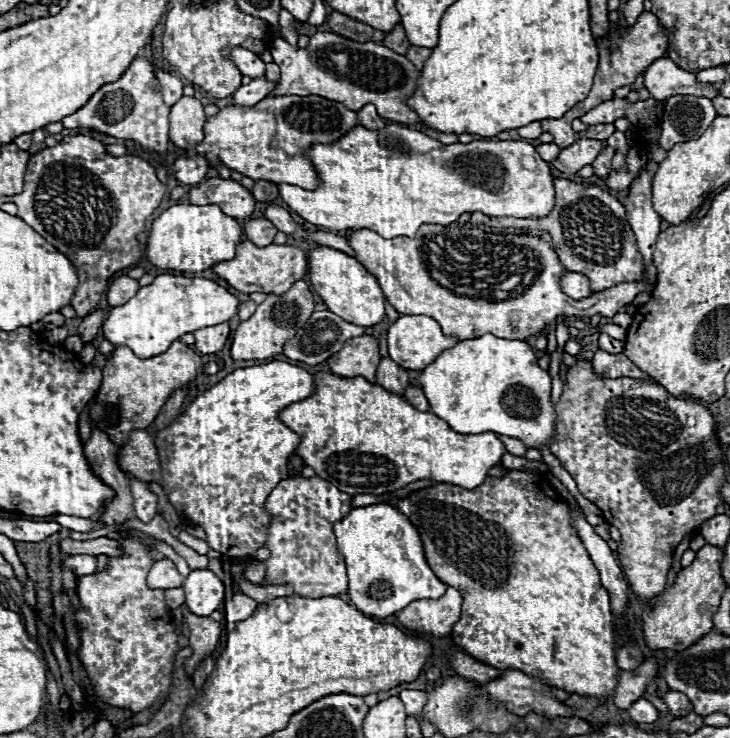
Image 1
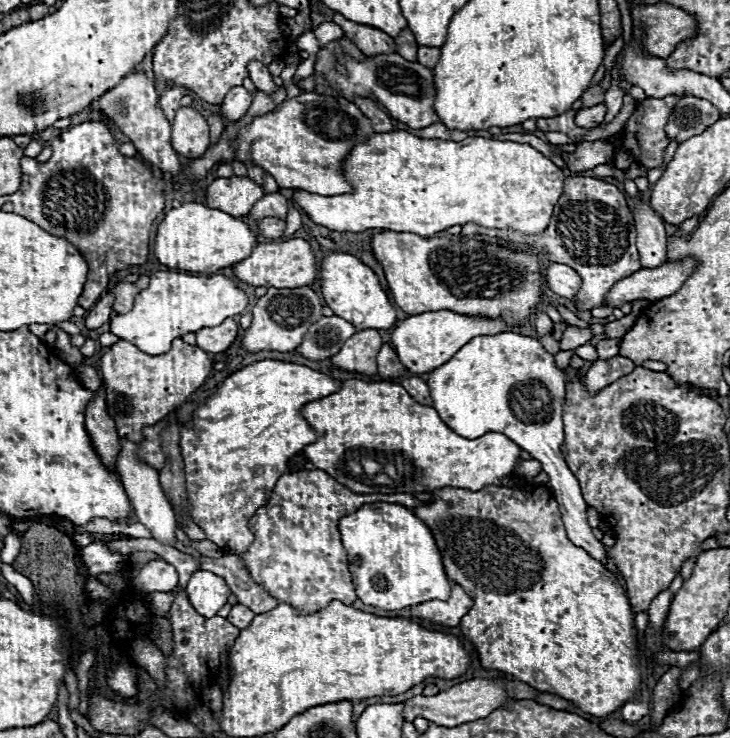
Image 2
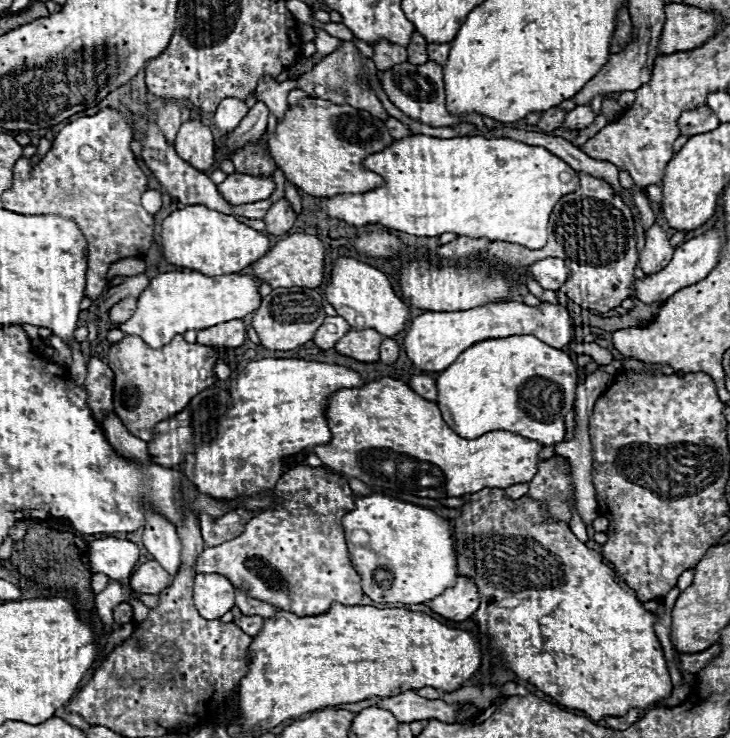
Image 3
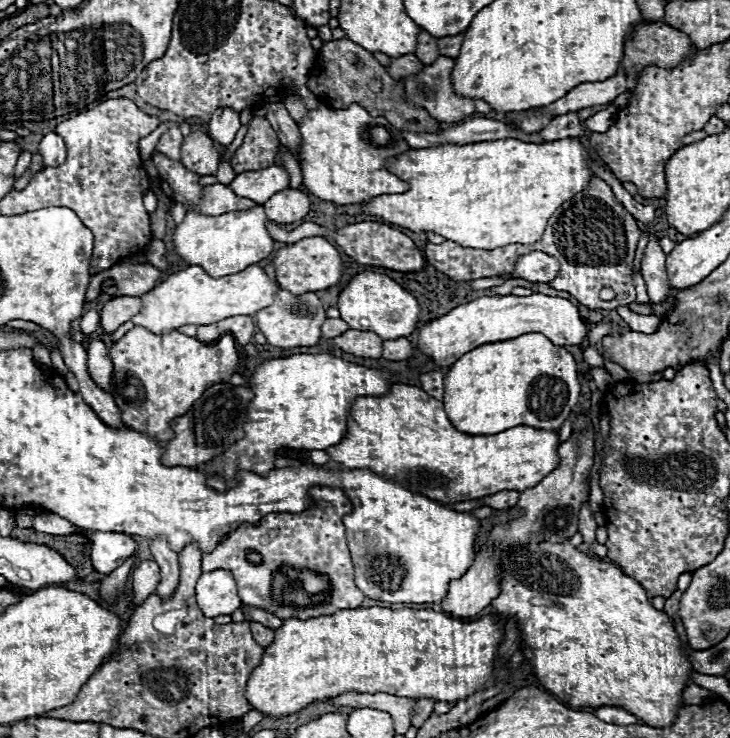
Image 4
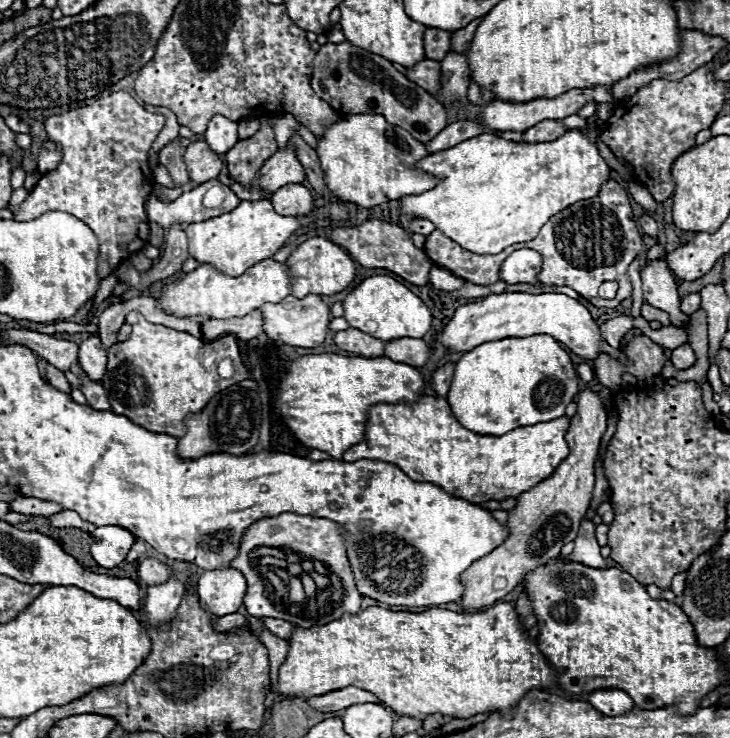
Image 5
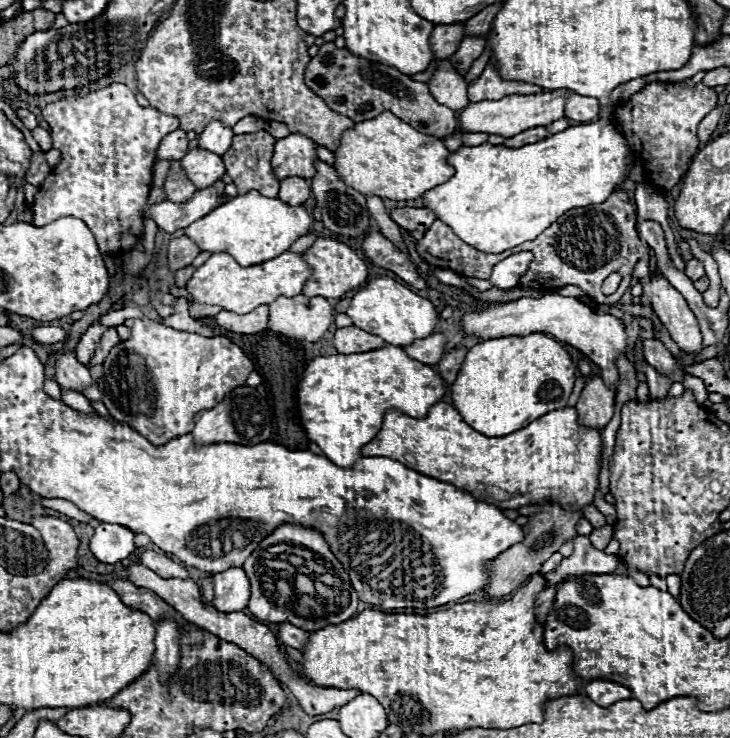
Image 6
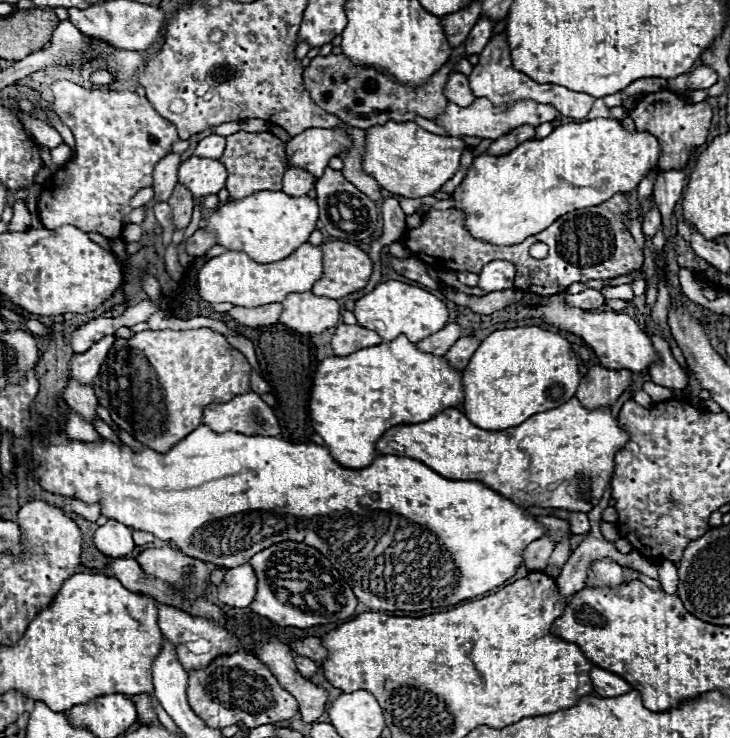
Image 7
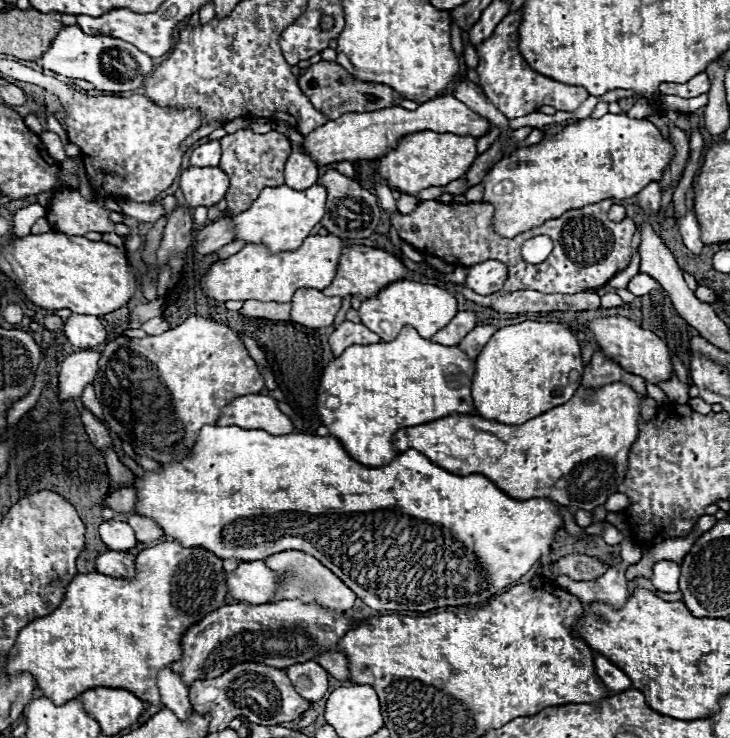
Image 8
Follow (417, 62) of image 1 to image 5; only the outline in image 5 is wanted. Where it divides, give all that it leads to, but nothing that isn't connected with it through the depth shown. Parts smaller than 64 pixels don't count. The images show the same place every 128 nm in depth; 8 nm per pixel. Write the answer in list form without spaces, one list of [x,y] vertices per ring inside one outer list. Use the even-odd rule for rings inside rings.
[[[476,18],[474,22],[470,22],[466,28],[460,28],[460,30],[456,30],[454,34],[452,34],[452,42],[450,42],[450,50],[454,50],[454,52],[466,52],[470,46],[470,42],[472,42],[472,38],[474,38],[474,32],[476,32],[476,28],[480,26],[480,22],[482,22],[482,18]]]

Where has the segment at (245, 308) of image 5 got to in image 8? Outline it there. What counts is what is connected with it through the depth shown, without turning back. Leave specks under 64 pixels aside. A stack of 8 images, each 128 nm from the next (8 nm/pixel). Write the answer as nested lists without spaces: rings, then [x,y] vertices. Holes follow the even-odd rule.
[[[336,234],[328,236],[308,236],[298,250],[286,250],[270,254],[264,244],[246,244],[240,252],[226,260],[212,264],[204,276],[204,292],[218,302],[228,300],[250,300],[258,298],[262,302],[290,302],[298,288],[324,290],[336,278],[336,268],[342,250],[348,244]]]

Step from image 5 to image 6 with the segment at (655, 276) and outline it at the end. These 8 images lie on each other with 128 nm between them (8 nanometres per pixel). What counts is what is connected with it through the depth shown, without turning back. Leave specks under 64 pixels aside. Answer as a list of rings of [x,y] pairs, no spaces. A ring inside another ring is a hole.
[[[656,276],[644,282],[644,296],[650,300],[654,312],[682,352],[696,356],[704,350],[698,320],[678,290],[674,290],[662,276]]]

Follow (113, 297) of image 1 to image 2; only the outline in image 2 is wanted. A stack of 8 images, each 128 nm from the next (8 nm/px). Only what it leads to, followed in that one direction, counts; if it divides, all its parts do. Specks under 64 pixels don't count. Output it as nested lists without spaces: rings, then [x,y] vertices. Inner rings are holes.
[[[118,282],[114,286],[114,296],[116,296],[116,302],[114,302],[114,312],[116,314],[126,314],[132,310],[134,306],[134,298],[136,294],[140,292],[134,284],[128,284],[128,282]]]

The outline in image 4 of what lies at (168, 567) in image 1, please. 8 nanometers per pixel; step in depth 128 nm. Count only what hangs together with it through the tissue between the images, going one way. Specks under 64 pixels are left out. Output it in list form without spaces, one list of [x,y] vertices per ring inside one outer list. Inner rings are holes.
[[[144,560],[134,568],[134,604],[142,604],[150,594],[154,594],[160,582],[160,568],[154,560]]]

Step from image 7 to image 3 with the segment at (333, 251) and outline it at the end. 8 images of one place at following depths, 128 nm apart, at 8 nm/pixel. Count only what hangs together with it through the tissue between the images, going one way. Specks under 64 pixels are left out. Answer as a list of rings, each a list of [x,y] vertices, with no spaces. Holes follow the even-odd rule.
[[[292,234],[280,240],[274,248],[268,250],[258,262],[252,264],[254,276],[262,282],[268,282],[272,288],[318,288],[324,282],[324,256],[326,250],[316,236],[310,234]]]

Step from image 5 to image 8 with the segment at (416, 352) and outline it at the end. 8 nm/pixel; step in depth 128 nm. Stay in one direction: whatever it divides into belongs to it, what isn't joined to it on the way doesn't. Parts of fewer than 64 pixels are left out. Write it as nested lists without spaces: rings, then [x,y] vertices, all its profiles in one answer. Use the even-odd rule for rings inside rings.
[[[458,312],[454,316],[454,320],[444,326],[442,330],[438,330],[432,338],[434,342],[442,342],[444,346],[454,346],[458,344],[472,328],[476,326],[476,314],[474,312]]]

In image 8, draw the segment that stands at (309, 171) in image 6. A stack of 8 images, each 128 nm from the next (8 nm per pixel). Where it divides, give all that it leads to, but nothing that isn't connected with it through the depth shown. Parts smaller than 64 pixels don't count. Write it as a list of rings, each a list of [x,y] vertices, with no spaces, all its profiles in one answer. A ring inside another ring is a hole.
[[[438,96],[434,100],[428,100],[420,104],[416,110],[406,110],[400,106],[382,108],[374,112],[350,112],[342,114],[336,120],[326,122],[324,126],[316,128],[308,136],[304,136],[302,148],[318,166],[334,164],[334,162],[356,162],[356,160],[378,160],[386,156],[392,148],[398,146],[398,140],[402,136],[414,134],[414,132],[452,132],[452,134],[470,134],[474,138],[480,138],[490,130],[490,122],[472,112],[466,104],[456,100],[454,96]]]

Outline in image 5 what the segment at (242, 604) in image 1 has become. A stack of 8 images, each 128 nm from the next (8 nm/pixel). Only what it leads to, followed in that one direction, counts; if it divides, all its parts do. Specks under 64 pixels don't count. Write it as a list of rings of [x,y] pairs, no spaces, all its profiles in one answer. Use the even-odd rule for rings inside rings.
[[[262,630],[258,634],[258,638],[268,648],[268,656],[270,656],[270,680],[276,682],[278,680],[278,668],[282,666],[282,662],[286,660],[286,654],[288,654],[288,642],[282,642],[280,638],[274,638],[274,634],[270,634],[268,630]]]

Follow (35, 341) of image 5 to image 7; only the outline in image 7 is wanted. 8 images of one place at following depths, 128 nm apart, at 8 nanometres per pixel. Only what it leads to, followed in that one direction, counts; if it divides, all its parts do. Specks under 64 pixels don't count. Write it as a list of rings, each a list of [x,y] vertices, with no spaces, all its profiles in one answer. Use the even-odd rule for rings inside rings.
[[[70,380],[64,390],[64,400],[82,420],[86,420],[90,424],[94,424],[94,420],[98,420],[98,414],[96,414],[98,398],[94,396],[94,390],[90,386]]]

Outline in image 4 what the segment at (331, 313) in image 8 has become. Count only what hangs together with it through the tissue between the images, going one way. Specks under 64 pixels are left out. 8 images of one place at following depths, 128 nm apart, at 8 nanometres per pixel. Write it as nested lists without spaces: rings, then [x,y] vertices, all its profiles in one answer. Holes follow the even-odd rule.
[[[280,290],[274,302],[256,312],[256,322],[260,332],[266,336],[268,344],[278,348],[296,348],[296,346],[316,346],[322,338],[322,324],[326,320],[324,306],[314,292],[294,296],[288,290]]]

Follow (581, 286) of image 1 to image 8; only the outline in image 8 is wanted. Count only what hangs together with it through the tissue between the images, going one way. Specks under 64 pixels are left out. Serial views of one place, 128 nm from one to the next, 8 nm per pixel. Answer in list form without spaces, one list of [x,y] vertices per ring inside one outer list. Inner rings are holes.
[[[486,260],[486,262],[480,262],[480,264],[466,266],[464,286],[474,290],[476,294],[488,296],[488,294],[494,294],[502,288],[506,276],[508,276],[508,270],[502,262]]]

